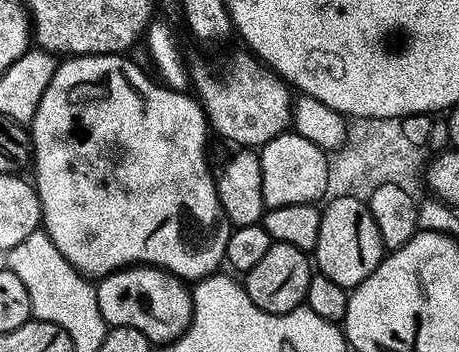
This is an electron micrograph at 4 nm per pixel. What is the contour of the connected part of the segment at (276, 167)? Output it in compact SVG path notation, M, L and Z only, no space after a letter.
M284 131L260 148L260 170L264 174L264 202L267 208L318 204L327 195L327 153L296 131Z

